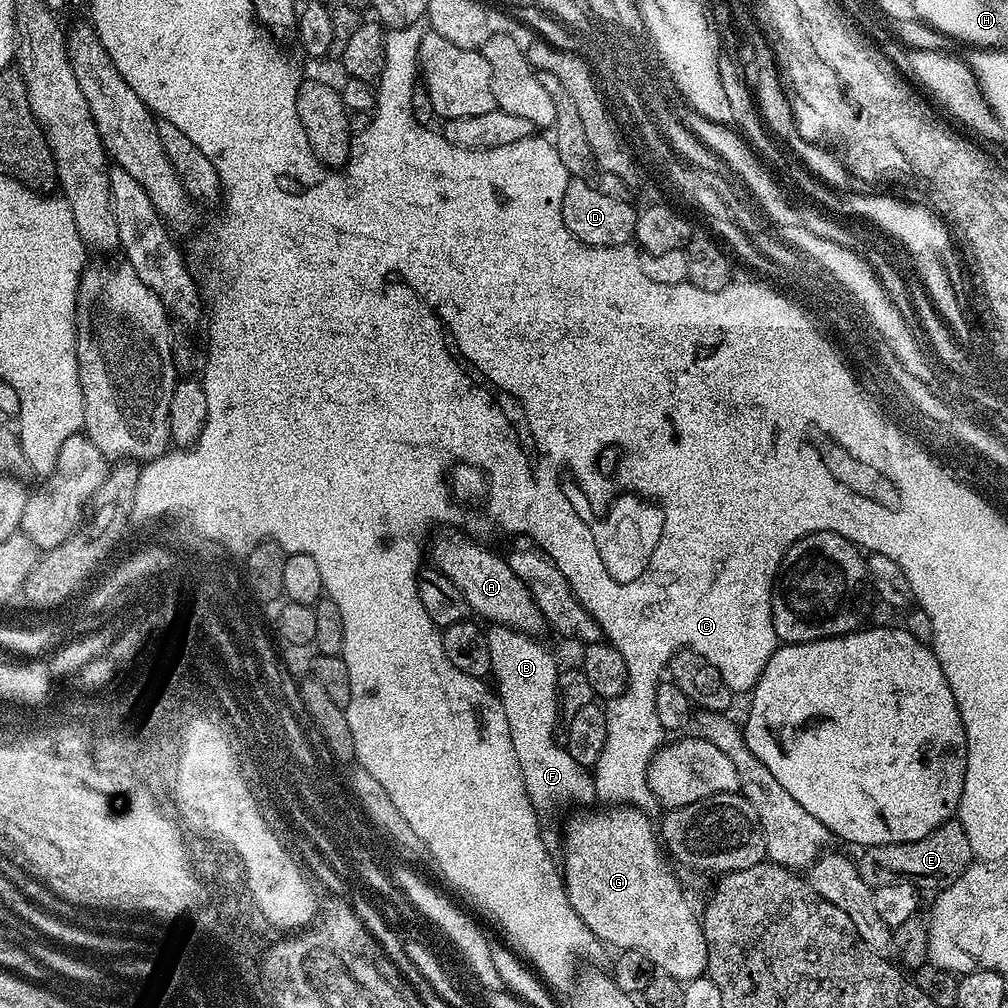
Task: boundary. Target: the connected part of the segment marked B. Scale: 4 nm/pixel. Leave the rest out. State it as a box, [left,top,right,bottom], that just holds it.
[487,625,560,772]

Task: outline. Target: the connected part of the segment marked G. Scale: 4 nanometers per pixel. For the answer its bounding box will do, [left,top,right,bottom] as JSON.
[562,806,708,982]

